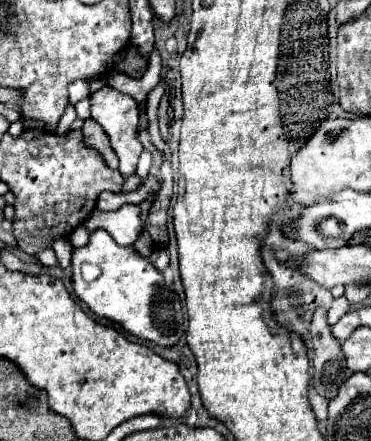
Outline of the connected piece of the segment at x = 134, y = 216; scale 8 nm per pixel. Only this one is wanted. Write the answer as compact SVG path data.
M126 203L114 212L100 212L94 210L84 222L88 230L102 228L112 234L112 238L120 246L134 244L142 230L142 220L140 220L140 207L135 204Z

